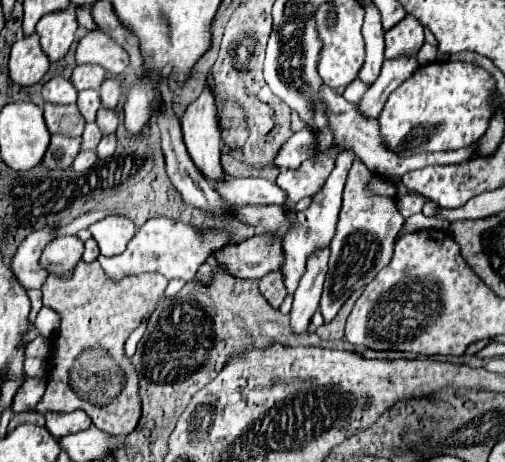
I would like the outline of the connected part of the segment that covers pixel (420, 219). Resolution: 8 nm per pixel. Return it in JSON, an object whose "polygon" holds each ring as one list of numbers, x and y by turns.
{"polygon":[[422,212,416,213,405,220,401,231,398,233,397,239,401,236,401,233,407,231,416,231,421,229,438,229,448,231,450,222,448,220,441,220,436,217,427,217]]}

